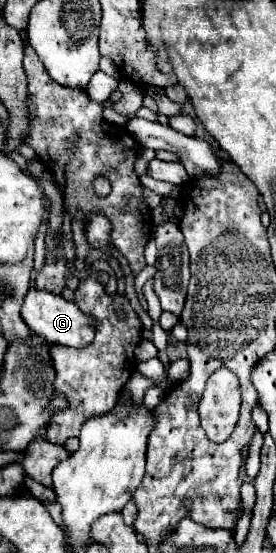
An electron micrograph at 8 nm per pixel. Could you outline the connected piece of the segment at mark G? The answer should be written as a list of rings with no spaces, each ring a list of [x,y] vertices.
[[[31,288],[25,296],[21,316],[23,316],[25,324],[31,328],[31,332],[45,336],[51,344],[83,348],[83,346],[89,346],[95,338],[95,320],[89,314],[81,312],[73,302],[67,302],[63,296],[51,294],[47,290]]]

